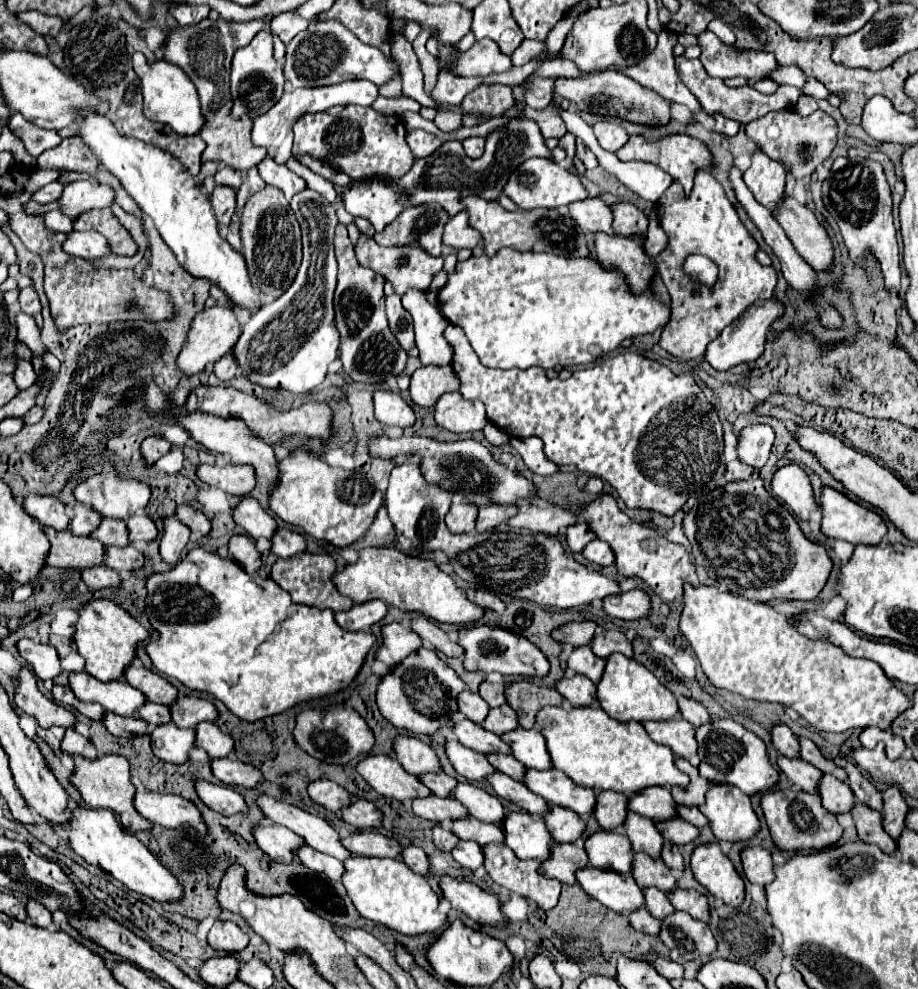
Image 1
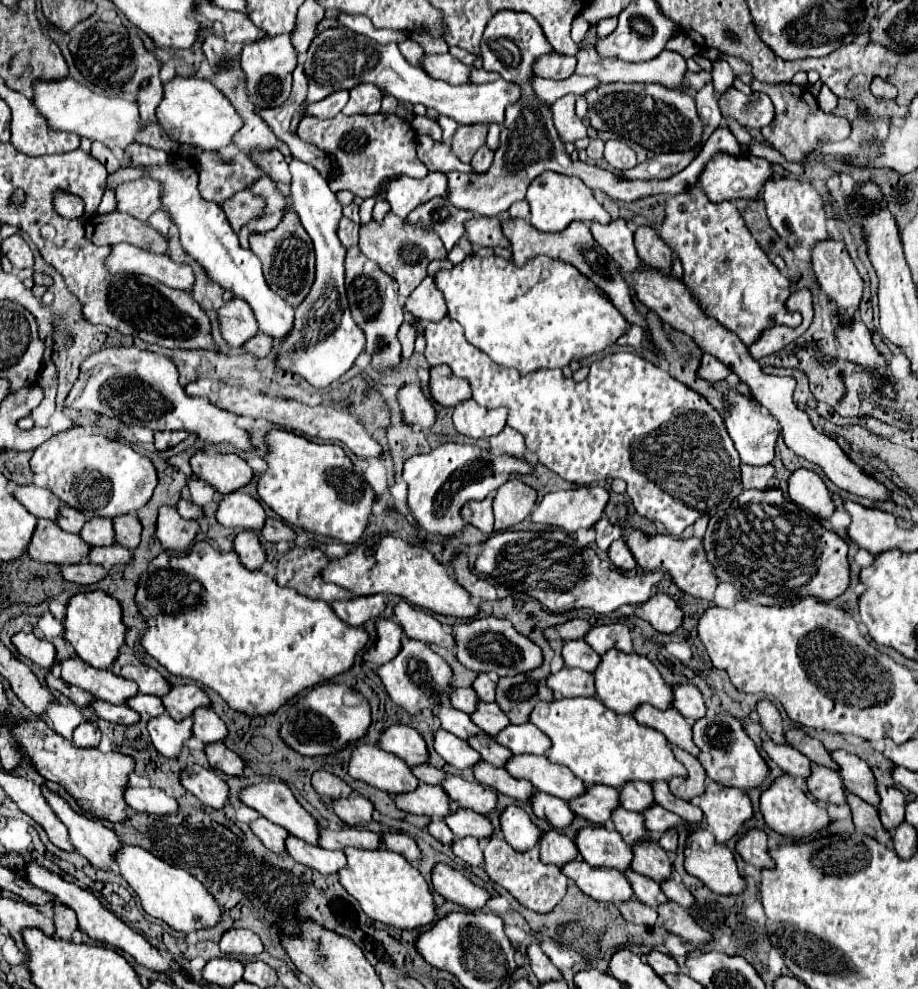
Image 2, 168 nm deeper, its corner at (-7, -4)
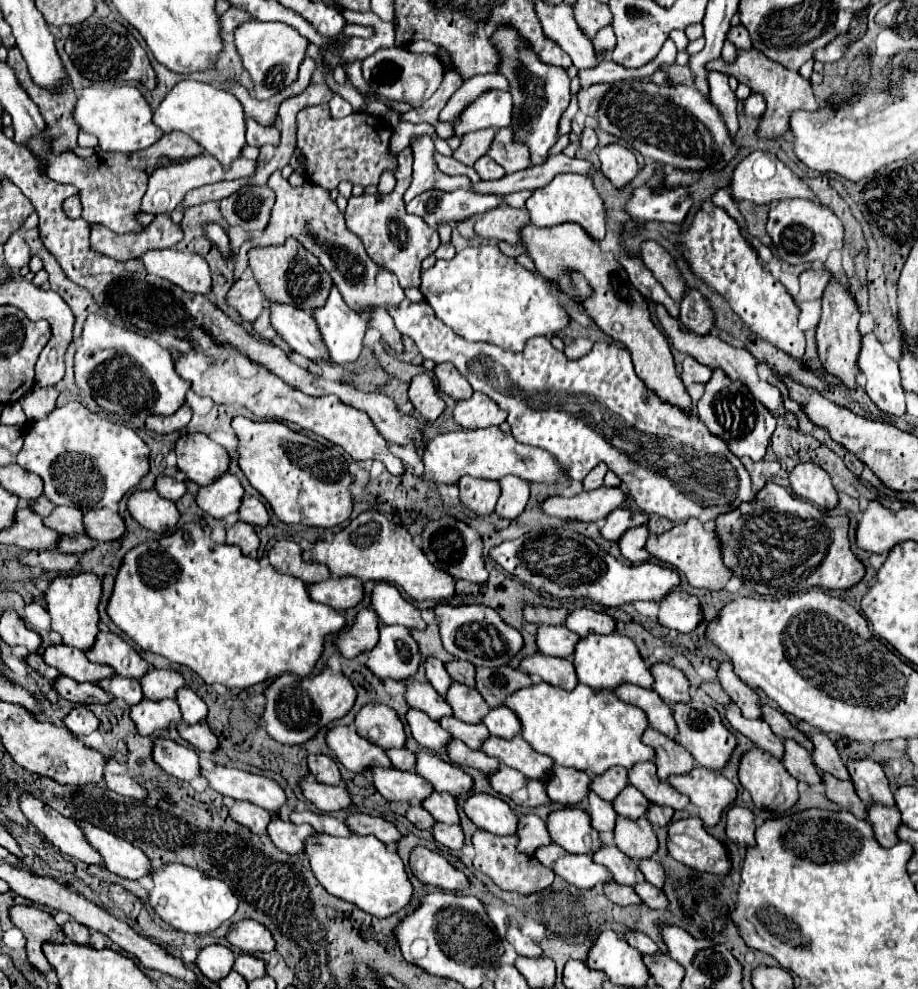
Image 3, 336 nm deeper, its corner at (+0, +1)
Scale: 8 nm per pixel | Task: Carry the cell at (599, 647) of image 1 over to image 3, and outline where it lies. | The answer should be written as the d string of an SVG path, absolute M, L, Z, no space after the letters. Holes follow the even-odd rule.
M574 609L568 619L566 619L566 627L574 633L578 633L580 637L588 637L592 633L614 633L616 631L616 619L606 615L606 613L596 613L592 609Z

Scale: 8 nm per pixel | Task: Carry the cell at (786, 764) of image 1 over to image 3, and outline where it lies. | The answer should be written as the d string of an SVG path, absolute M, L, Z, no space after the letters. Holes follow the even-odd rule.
M732 703L726 711L726 717L730 721L730 725L740 731L742 735L746 735L756 747L768 751L770 755L774 755L776 759L782 759L784 757L784 741L778 739L772 729L768 729L768 723L762 721L762 719L746 719L742 717L740 709Z

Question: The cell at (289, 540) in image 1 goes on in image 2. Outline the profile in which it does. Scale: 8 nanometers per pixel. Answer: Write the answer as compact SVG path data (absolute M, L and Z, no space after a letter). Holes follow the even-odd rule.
M265 518L265 524L263 524L263 530L261 530L261 534L263 534L263 538L267 540L267 542L295 542L295 532L287 526L287 524L283 524L279 518Z

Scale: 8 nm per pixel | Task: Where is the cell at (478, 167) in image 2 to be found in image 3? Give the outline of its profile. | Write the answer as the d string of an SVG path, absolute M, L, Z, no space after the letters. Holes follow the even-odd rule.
M488 155L480 157L480 161L476 161L474 169L478 171L480 179L500 179L500 177L506 175L506 171L494 159L490 159Z

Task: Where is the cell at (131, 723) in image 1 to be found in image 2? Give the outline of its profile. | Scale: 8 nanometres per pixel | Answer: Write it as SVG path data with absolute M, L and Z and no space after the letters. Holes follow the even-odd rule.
M95 698L91 708L95 710L95 714L99 718L105 718L113 724L135 724L139 720L139 714L135 714L135 710L131 710L127 704L115 706L115 704L107 704L107 702L101 702Z

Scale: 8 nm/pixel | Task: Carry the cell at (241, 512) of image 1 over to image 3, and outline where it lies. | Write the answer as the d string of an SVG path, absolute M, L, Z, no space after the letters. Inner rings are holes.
M224 473L224 477L214 481L212 485L200 487L196 495L196 503L210 517L224 519L230 513L238 513L242 497L244 497L244 489L236 479L236 475Z

